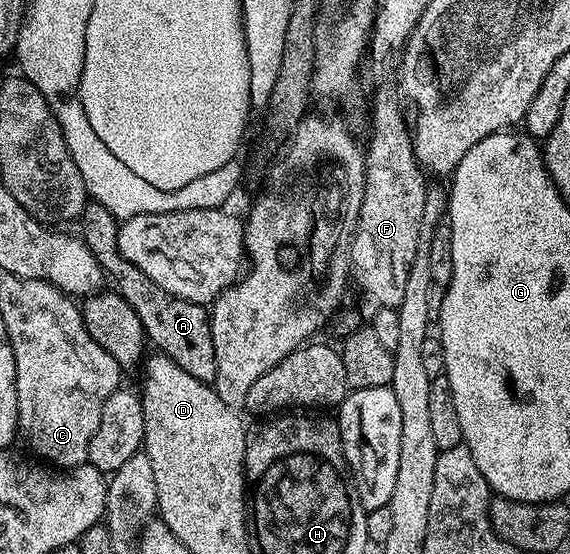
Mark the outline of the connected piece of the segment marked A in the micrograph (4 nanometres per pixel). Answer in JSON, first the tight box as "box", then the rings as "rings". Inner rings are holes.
{"box":[82,203,216,383],"rings":[[[88,203],[82,214],[83,221],[82,240],[84,244],[90,247],[94,259],[98,259],[100,268],[104,270],[107,280],[116,284],[113,285],[115,292],[119,293],[122,299],[126,299],[126,303],[130,303],[130,307],[134,307],[134,315],[138,315],[145,338],[151,344],[153,341],[157,345],[155,348],[161,354],[168,356],[178,367],[182,367],[186,374],[207,383],[215,382],[216,360],[214,359],[214,339],[208,322],[209,310],[205,306],[182,299],[178,295],[170,295],[170,291],[162,291],[162,287],[158,287],[158,283],[154,283],[154,279],[150,279],[150,275],[146,275],[146,271],[138,271],[138,267],[134,267],[134,263],[125,259],[118,251],[118,231],[120,230],[118,219],[114,215],[110,215],[110,211],[106,211],[106,207]]]}

